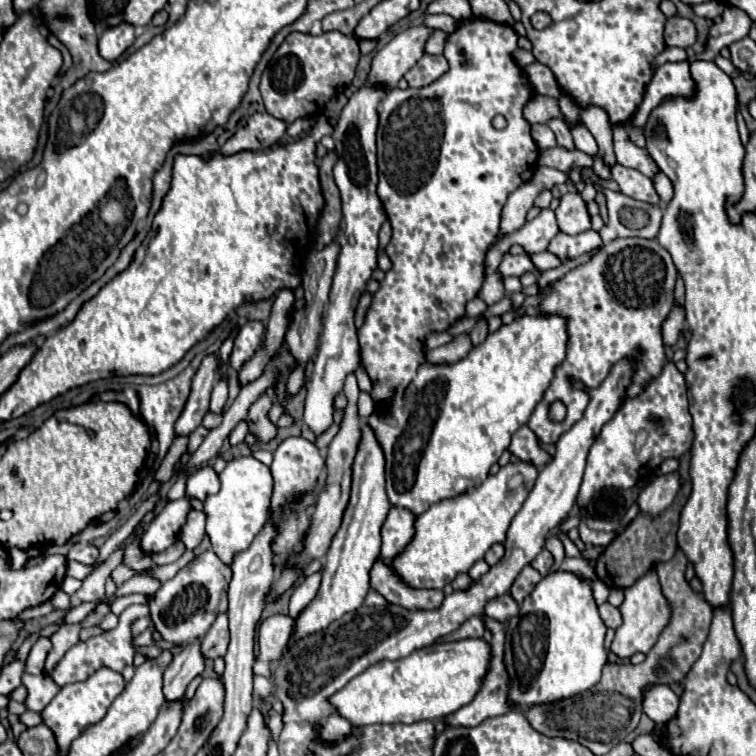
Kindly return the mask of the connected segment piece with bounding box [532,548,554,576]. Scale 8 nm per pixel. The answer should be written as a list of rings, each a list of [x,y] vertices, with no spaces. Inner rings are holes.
[[[544,548],[534,560],[532,560],[532,566],[542,574],[542,576],[546,576],[548,572],[550,572],[550,566],[552,566],[552,562],[554,562],[554,558],[552,558],[552,554]]]

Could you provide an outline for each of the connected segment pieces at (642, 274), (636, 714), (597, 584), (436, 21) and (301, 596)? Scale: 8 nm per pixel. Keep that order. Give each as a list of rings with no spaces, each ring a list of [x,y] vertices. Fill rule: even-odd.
[[[616,238],[604,244],[588,262],[576,266],[546,288],[538,304],[538,314],[566,318],[568,350],[528,420],[530,430],[540,442],[556,444],[558,438],[582,418],[588,406],[590,394],[586,390],[574,390],[570,378],[578,378],[588,390],[594,390],[606,380],[612,366],[624,358],[636,362],[632,372],[632,384],[636,388],[644,390],[652,378],[658,378],[668,362],[662,342],[662,322],[672,310],[676,278],[678,272],[670,254],[656,240]],[[554,400],[562,400],[568,408],[566,420],[560,424],[548,420],[548,404]]]
[[[678,550],[670,562],[660,562],[656,568],[662,594],[672,608],[672,616],[668,626],[662,630],[656,646],[648,652],[646,660],[638,666],[630,662],[606,664],[602,680],[592,690],[558,704],[532,708],[530,712],[526,712],[526,718],[532,724],[532,728],[536,728],[540,734],[578,740],[580,744],[588,746],[594,754],[606,754],[638,726],[642,714],[642,692],[648,682],[658,684],[682,682],[690,666],[700,656],[702,644],[706,640],[706,628],[710,626],[710,618],[706,616],[706,612],[712,612],[712,608],[704,602],[702,594],[692,592],[690,584],[684,580],[686,562],[688,560],[684,552]],[[612,692],[618,692],[620,696],[612,696]]]
[[[600,580],[592,582],[592,596],[596,598],[596,604],[604,604],[608,594],[610,594],[610,588],[604,582],[600,582]]]
[[[430,14],[427,15],[423,24],[430,28],[441,29],[442,31],[449,34],[456,28],[457,22],[451,16],[446,14],[439,15]]]
[[[316,572],[312,576],[306,576],[292,592],[292,598],[290,598],[290,616],[292,618],[298,618],[298,614],[314,600],[316,592],[318,592],[318,586],[320,586],[320,578],[322,574]]]

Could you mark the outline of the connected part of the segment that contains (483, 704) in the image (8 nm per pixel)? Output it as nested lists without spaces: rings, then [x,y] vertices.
[[[486,614],[480,616],[482,622],[484,622],[484,628],[492,632],[492,639],[490,641],[492,658],[490,660],[490,666],[488,666],[488,674],[484,676],[484,682],[480,684],[480,690],[476,694],[476,698],[472,698],[472,702],[468,702],[468,706],[462,706],[460,710],[456,710],[456,714],[448,714],[448,718],[444,718],[444,724],[446,726],[464,726],[464,728],[474,728],[478,726],[480,722],[484,722],[486,718],[492,718],[492,716],[500,716],[500,714],[506,714],[508,710],[512,710],[506,702],[506,696],[508,696],[508,676],[506,676],[506,667],[504,664],[504,642],[505,632],[504,624],[488,618]]]

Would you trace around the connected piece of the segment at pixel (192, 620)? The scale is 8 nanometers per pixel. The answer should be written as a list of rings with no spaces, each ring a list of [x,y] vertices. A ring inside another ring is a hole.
[[[212,550],[202,552],[192,562],[188,562],[172,580],[164,582],[158,592],[150,598],[150,616],[156,624],[156,630],[168,642],[188,642],[202,638],[218,614],[228,608],[228,582],[232,570],[228,564],[220,562]]]

